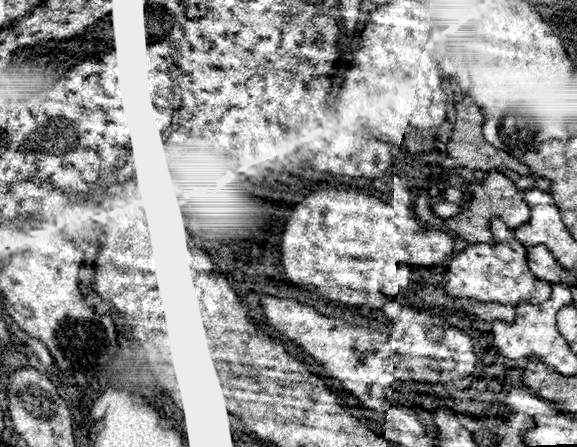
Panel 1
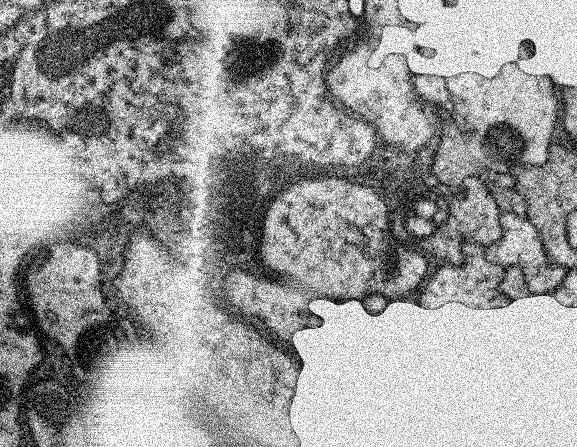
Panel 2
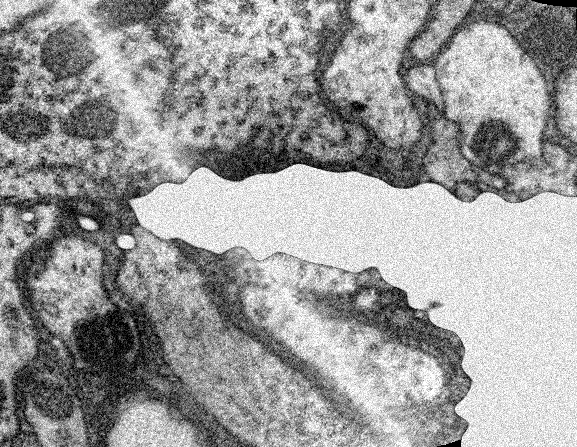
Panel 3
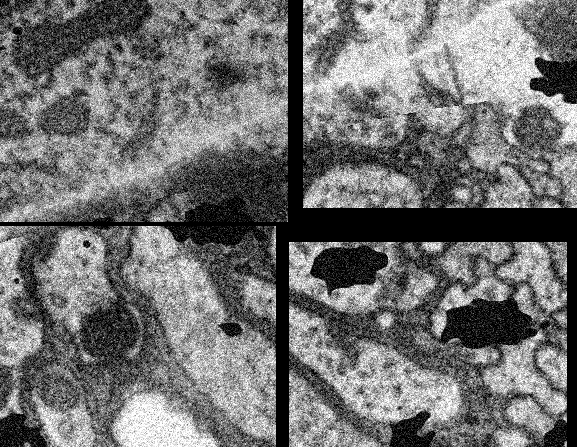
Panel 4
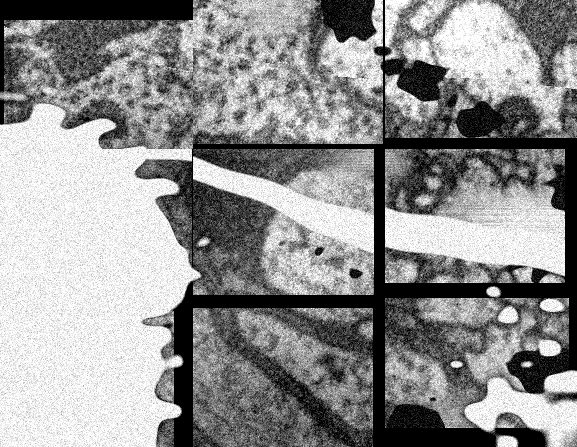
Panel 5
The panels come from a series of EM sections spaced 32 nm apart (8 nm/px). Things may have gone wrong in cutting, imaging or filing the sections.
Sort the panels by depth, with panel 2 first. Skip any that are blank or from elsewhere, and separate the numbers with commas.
2, 4, 3, 5, 1

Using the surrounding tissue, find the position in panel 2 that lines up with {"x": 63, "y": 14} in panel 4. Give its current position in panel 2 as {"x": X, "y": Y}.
{"x": 86, "y": 18}

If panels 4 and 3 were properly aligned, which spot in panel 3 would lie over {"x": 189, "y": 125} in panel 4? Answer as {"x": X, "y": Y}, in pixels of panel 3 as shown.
{"x": 205, "y": 112}

